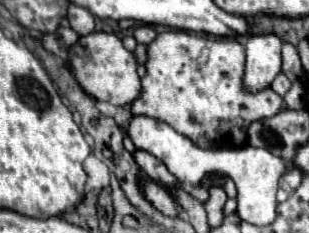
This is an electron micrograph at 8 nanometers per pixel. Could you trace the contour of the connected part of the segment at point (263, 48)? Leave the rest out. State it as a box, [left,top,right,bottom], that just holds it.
[245,33,283,91]

